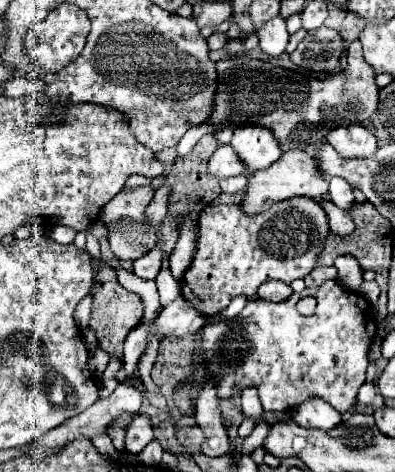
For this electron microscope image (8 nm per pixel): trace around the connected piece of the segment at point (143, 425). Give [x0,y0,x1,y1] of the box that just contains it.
[126,414,154,454]

